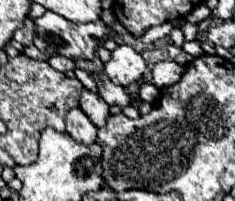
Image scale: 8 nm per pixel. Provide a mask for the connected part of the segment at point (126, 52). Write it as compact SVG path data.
M119 44L111 52L111 60L105 64L105 74L121 86L127 86L135 80L139 80L145 72L145 60L141 54L129 46L129 44Z

